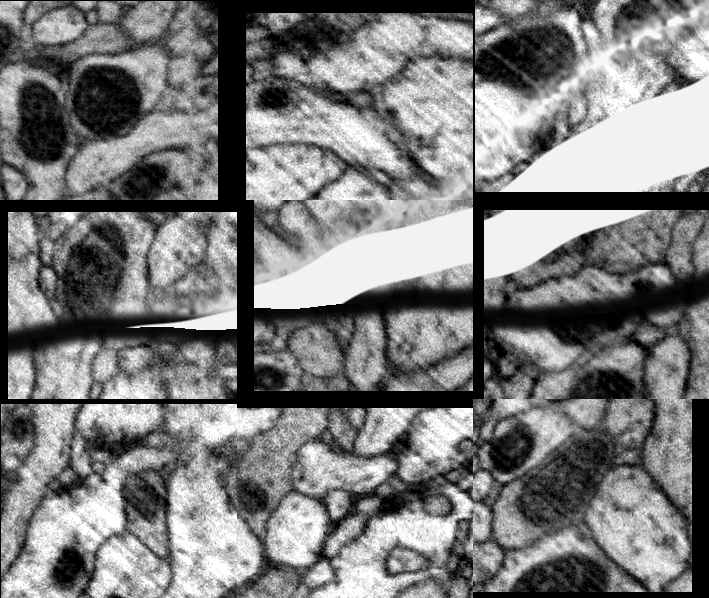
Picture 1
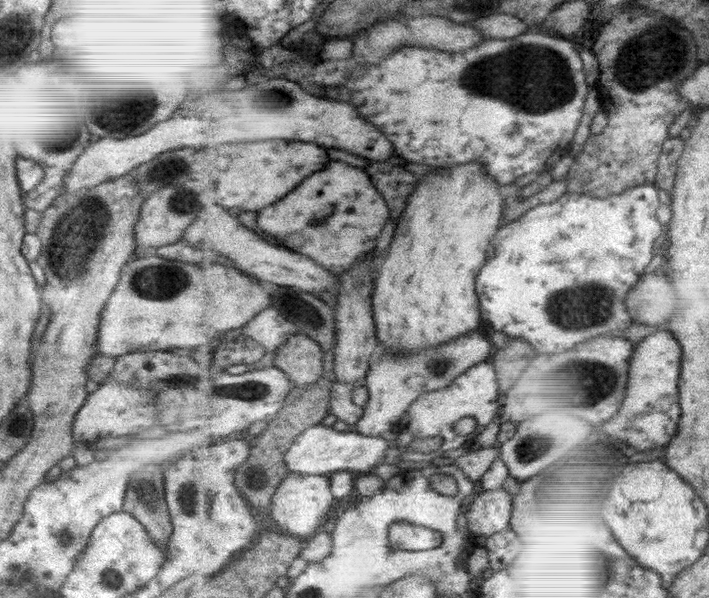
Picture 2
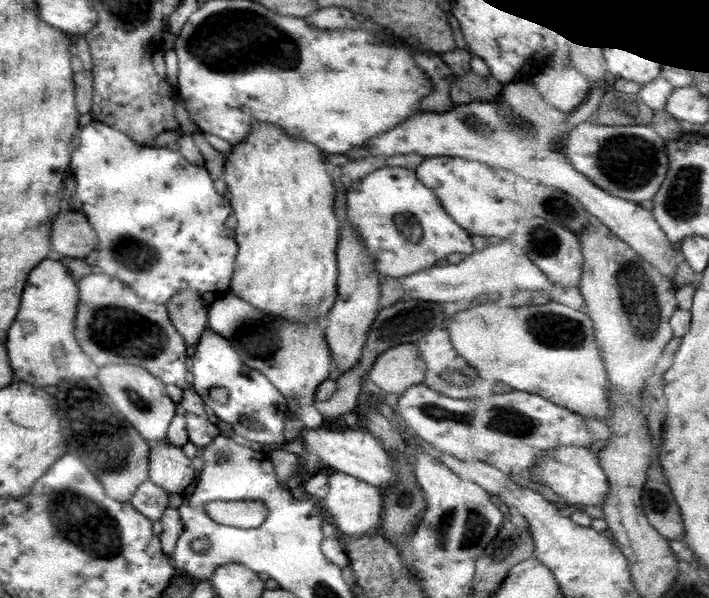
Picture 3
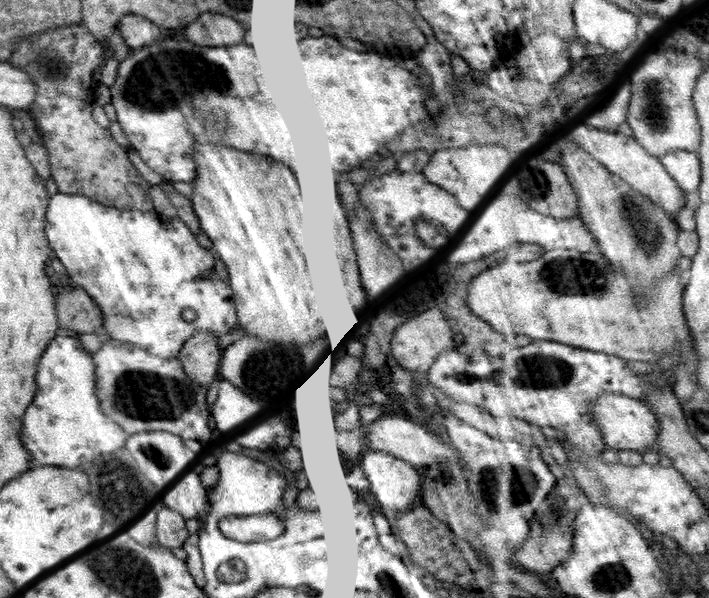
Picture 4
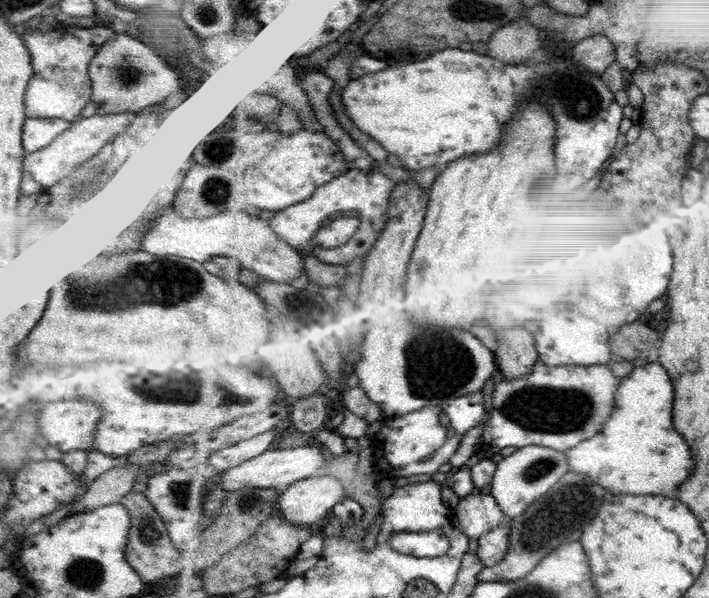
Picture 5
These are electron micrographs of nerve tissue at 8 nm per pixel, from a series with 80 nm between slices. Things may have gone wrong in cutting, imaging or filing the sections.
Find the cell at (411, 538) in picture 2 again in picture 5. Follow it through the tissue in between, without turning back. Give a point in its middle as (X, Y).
(434, 544)

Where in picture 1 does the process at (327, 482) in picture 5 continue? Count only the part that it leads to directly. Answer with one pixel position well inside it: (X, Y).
(296, 536)

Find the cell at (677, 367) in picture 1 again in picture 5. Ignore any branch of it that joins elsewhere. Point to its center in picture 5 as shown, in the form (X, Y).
(639, 455)

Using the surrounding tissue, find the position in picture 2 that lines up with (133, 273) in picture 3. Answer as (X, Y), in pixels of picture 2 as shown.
(575, 326)

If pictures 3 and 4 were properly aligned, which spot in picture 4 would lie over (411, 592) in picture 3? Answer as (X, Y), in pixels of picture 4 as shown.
(469, 564)

